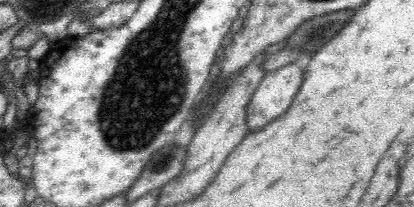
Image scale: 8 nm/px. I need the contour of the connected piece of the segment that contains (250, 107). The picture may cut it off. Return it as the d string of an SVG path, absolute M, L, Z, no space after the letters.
M294 62L264 74L258 87L252 91L246 107L246 135L263 130L272 120L288 111L288 107L300 89L302 71Z

